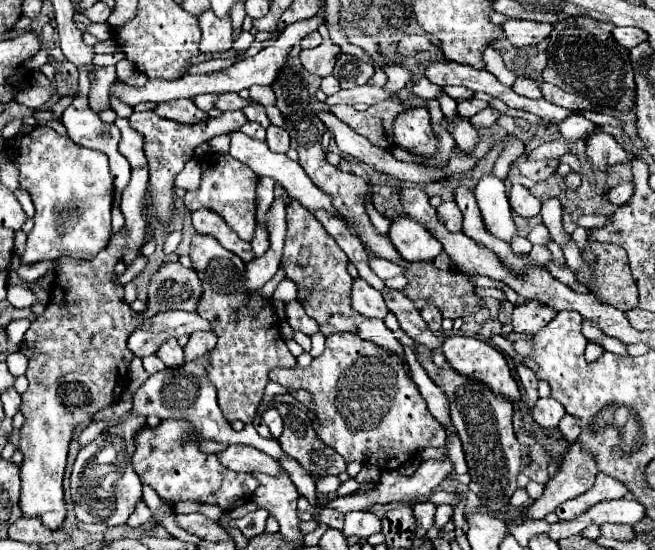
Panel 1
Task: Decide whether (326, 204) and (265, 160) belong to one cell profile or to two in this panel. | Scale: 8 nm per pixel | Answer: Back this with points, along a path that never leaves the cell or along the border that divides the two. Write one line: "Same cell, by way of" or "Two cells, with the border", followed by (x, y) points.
Same cell, by way of (295, 182)

